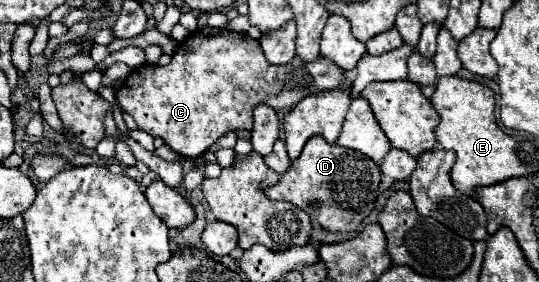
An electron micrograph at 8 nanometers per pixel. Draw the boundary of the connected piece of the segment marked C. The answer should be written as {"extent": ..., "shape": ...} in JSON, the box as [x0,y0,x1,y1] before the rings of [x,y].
{"extent":[116,28,346,158],"shape":[[[198,28],[184,40],[184,50],[176,50],[172,54],[170,64],[166,66],[140,66],[126,82],[124,90],[116,94],[116,104],[122,112],[128,112],[140,130],[150,136],[160,136],[166,146],[186,158],[196,158],[204,154],[218,138],[228,132],[236,132],[240,128],[252,130],[254,124],[254,108],[258,104],[268,104],[274,110],[290,110],[302,98],[316,94],[320,90],[336,90],[346,80],[344,70],[328,58],[318,58],[314,62],[298,60],[298,56],[286,66],[268,64],[260,42],[250,38],[248,34],[240,34],[234,30],[220,28]]]}

